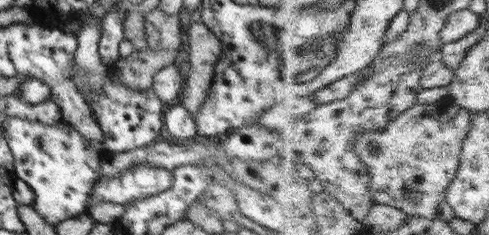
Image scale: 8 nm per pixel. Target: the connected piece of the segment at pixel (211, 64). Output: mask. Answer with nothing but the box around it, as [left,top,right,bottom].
[177,21,222,115]

